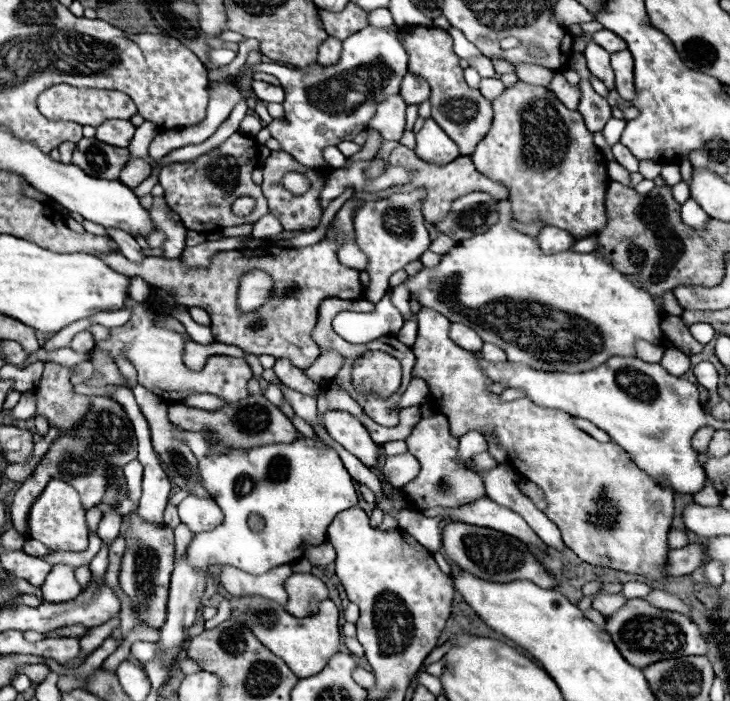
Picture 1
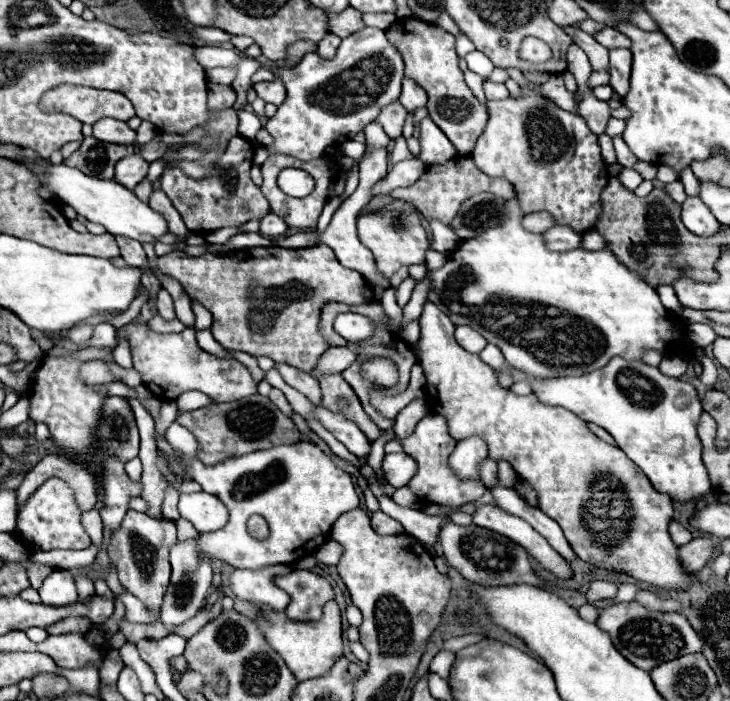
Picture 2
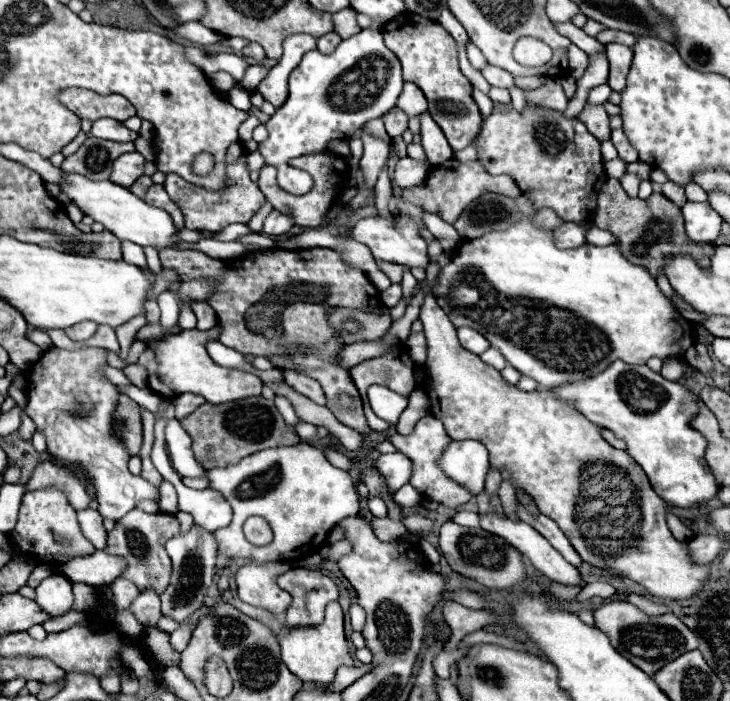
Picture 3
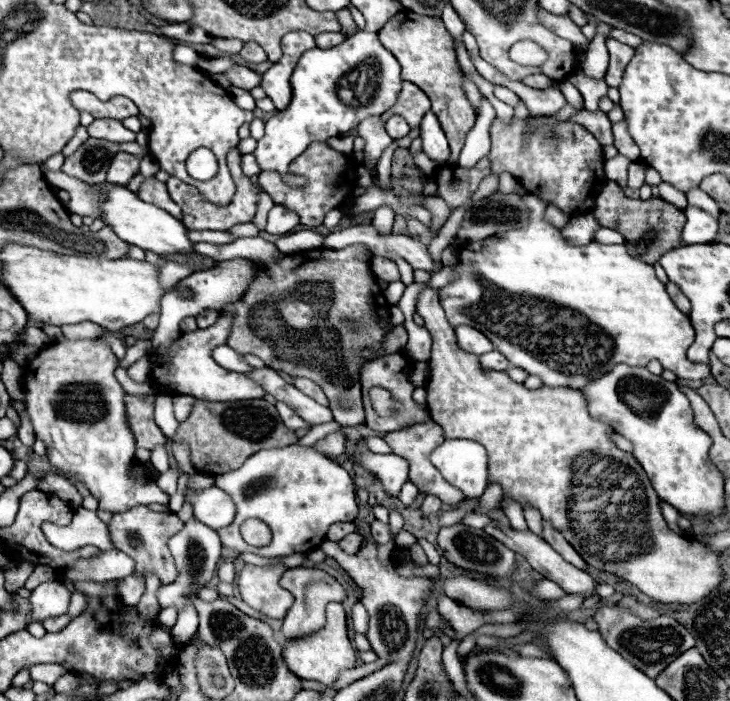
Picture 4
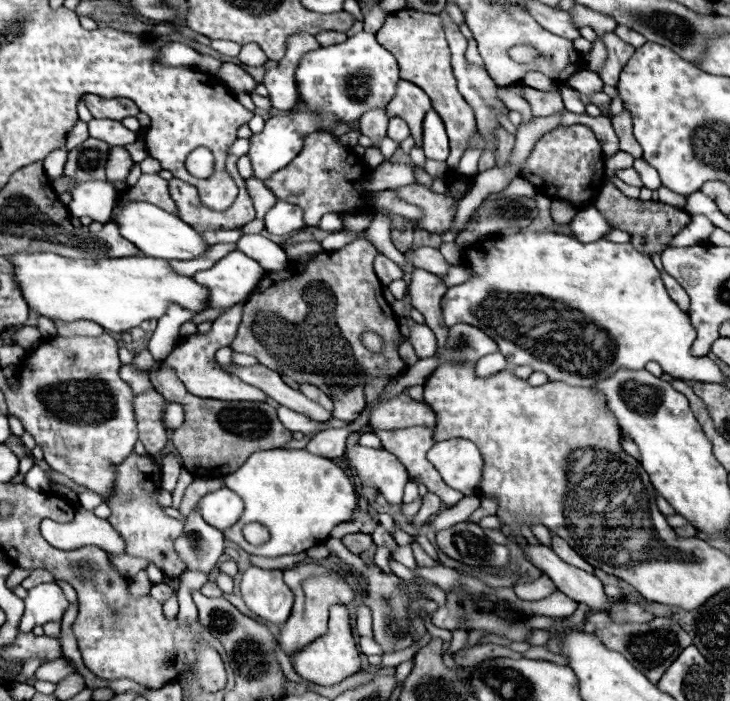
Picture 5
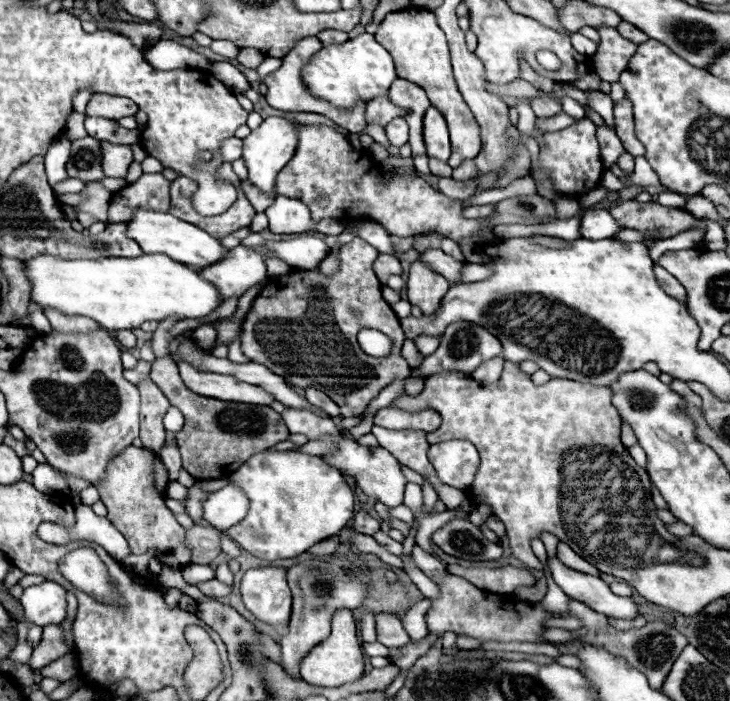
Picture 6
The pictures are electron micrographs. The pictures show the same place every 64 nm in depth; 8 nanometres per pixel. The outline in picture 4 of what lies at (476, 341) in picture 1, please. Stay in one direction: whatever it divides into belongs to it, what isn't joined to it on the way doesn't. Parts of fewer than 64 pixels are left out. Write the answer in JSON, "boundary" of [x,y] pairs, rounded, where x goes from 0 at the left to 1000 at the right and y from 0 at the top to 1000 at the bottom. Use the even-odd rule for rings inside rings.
{"boundary":[[[625,465],[622,476],[625,476],[625,491],[630,494],[630,499],[636,499],[641,505],[660,508],[660,505],[677,499],[674,488],[663,476],[658,476],[658,471],[652,471],[647,465]]]}

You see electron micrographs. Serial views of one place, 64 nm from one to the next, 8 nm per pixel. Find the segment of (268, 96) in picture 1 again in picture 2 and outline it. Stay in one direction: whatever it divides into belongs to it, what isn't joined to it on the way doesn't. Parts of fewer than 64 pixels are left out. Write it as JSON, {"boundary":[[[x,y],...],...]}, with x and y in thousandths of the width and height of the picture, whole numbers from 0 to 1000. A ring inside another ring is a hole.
{"boundary":[[[381,108],[373,117],[353,117],[353,120],[348,120],[348,128],[353,131],[353,137],[362,146],[370,146],[370,148],[378,148],[378,151],[384,151],[389,146],[389,140],[392,140],[389,117]]]}

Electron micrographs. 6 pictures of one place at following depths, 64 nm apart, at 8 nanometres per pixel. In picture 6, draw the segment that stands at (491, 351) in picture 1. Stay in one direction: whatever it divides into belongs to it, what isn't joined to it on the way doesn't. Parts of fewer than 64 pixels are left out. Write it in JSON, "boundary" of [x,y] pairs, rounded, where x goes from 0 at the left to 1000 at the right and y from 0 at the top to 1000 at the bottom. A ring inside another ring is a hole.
{"boundary":[[[674,511],[668,516],[660,516],[649,531],[647,531],[647,539],[660,545],[660,548],[674,548],[685,539],[688,534],[688,522],[690,522],[690,511]]]}

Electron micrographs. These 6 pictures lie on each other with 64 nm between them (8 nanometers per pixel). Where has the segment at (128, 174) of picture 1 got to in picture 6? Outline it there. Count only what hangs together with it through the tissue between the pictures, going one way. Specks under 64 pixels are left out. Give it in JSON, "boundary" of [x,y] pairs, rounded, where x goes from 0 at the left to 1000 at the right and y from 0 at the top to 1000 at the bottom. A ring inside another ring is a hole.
{"boundary":[[[137,203],[140,214],[140,240],[148,254],[173,254],[175,237],[181,234],[178,208],[153,208],[153,203]]]}

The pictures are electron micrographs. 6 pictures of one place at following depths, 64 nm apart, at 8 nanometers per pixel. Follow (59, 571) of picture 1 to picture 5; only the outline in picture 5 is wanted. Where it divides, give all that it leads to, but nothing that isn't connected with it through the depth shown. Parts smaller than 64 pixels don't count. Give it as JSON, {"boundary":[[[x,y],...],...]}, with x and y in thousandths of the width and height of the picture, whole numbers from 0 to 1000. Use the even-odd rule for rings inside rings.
{"boundary":[[[74,830],[68,833],[52,833],[38,842],[38,850],[33,853],[36,870],[26,890],[27,902],[41,902],[47,893],[60,893],[63,887],[85,884],[93,856],[85,845],[85,839]]]}

